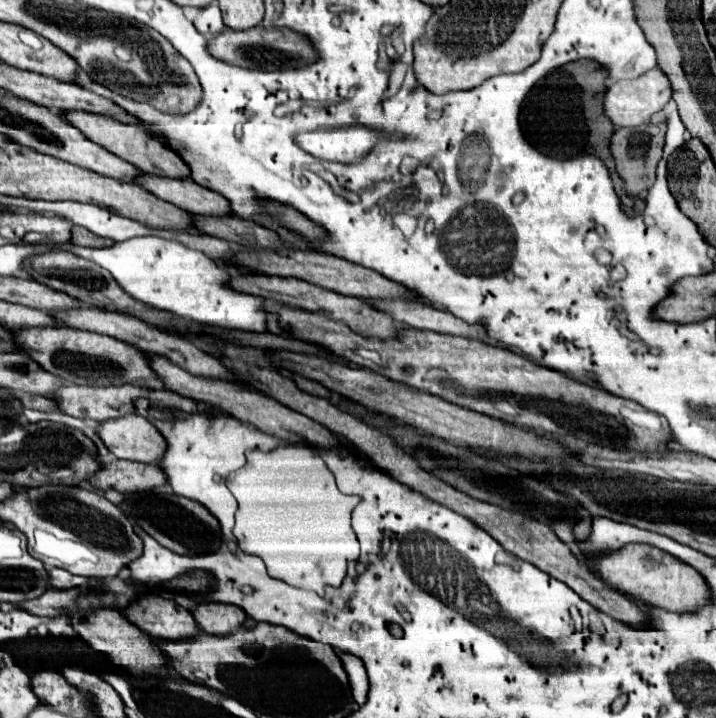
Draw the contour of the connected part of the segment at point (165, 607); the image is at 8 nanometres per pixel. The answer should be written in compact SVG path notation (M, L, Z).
M164 596L148 598L148 602L124 610L124 616L146 634L160 640L188 640L202 632L190 610Z

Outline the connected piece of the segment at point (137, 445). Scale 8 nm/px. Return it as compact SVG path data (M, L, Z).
M140 414L102 422L98 434L106 442L108 450L122 460L158 464L168 448L160 430Z

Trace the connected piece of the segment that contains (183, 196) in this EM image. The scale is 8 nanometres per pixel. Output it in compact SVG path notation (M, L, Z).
M144 174L144 178L140 178L140 186L158 198L198 216L232 216L230 202L222 194L192 180L170 180Z

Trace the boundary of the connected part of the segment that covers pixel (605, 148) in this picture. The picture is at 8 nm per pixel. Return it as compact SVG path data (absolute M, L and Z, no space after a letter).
M578 60L564 64L562 68L544 76L528 94L522 106L522 130L526 138L542 152L552 158L574 158L580 154L600 156L612 178L618 174L610 152L610 138L614 134L612 120L604 114L608 70L596 62Z

